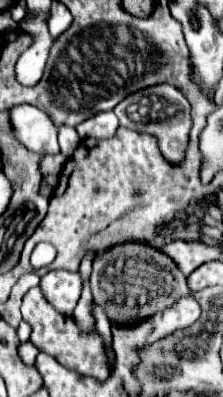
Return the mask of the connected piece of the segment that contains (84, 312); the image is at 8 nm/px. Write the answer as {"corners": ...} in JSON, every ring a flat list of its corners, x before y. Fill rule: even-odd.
{"corners":[[89,280,83,283,82,297,80,297,72,317,74,317,74,321,82,333,94,333,96,331,96,321,92,315,92,294]]}

